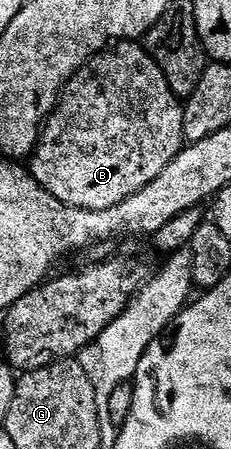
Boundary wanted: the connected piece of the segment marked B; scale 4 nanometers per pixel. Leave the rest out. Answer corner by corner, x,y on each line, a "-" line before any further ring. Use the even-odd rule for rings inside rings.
125,41
113,44
110,51
97,53
68,80
56,108
44,122
40,141
30,158
30,172
63,205
86,211
106,211
106,207
114,207
142,191
142,187
154,183
185,144
181,98
171,90
167,74
145,46

